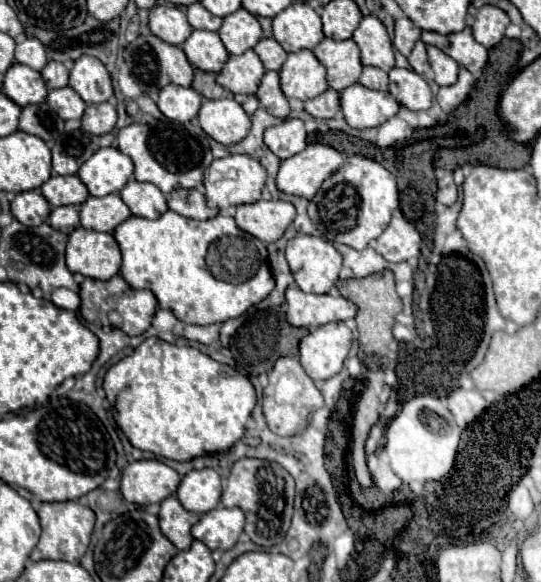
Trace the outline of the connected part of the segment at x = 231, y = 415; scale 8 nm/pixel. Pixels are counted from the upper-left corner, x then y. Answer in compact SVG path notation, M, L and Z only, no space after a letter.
M157 337L145 339L133 355L115 363L105 375L103 389L117 425L131 445L173 461L191 461L205 453L229 451L243 437L245 423L257 403L255 387L247 375L239 375L233 367L217 363L199 349L171 345Z

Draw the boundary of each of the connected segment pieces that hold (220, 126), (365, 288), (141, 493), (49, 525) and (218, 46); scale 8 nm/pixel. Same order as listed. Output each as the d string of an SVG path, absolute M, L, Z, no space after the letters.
M209 99L199 109L201 129L221 145L243 141L251 129L251 117L235 99Z
M385 269L381 273L375 273L371 277L363 277L363 279L347 279L341 281L339 287L341 295L349 301L353 301L359 311L357 311L357 327L359 327L359 347L365 353L375 353L385 357L389 351L389 343L393 341L393 323L395 323L395 315L401 313L403 303L395 291L395 277L393 271Z
M135 461L123 471L121 493L127 501L145 507L171 497L177 491L179 481L179 473L161 461Z
M65 501L65 503L41 503L37 509L37 515L41 519L41 539L37 547L31 553L33 561L41 559L65 559L69 563L79 563L79 559L85 555L89 543L91 543L91 533L95 527L95 513L81 505L79 501Z
M193 31L181 49L185 51L189 63L201 71L219 73L229 59L223 41L213 31Z

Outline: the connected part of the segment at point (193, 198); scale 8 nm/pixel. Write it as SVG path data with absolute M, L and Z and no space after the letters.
M175 189L167 197L167 205L187 219L211 219L219 213L219 209L211 209L205 203L205 195L199 189Z

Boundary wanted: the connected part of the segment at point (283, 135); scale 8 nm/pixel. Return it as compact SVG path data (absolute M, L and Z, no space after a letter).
M285 119L265 131L265 145L281 159L289 159L307 147L307 131L301 119Z

